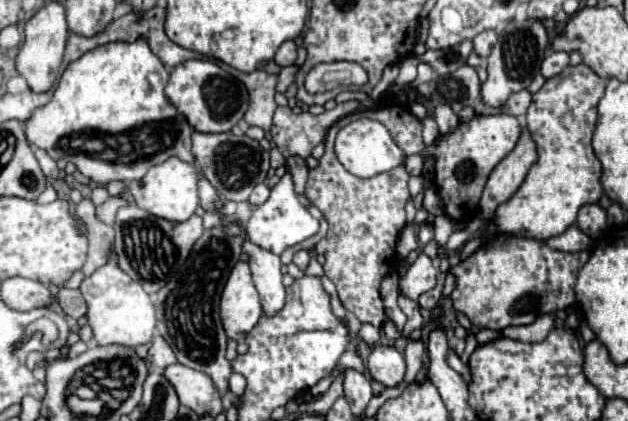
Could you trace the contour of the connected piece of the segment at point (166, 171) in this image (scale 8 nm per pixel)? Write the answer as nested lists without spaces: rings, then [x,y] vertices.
[[[167,158],[163,164],[149,168],[149,172],[141,180],[133,180],[129,184],[129,192],[133,194],[135,204],[151,212],[153,216],[173,220],[173,222],[183,222],[199,206],[197,182],[199,182],[199,168],[195,164],[183,162],[179,158]]]

